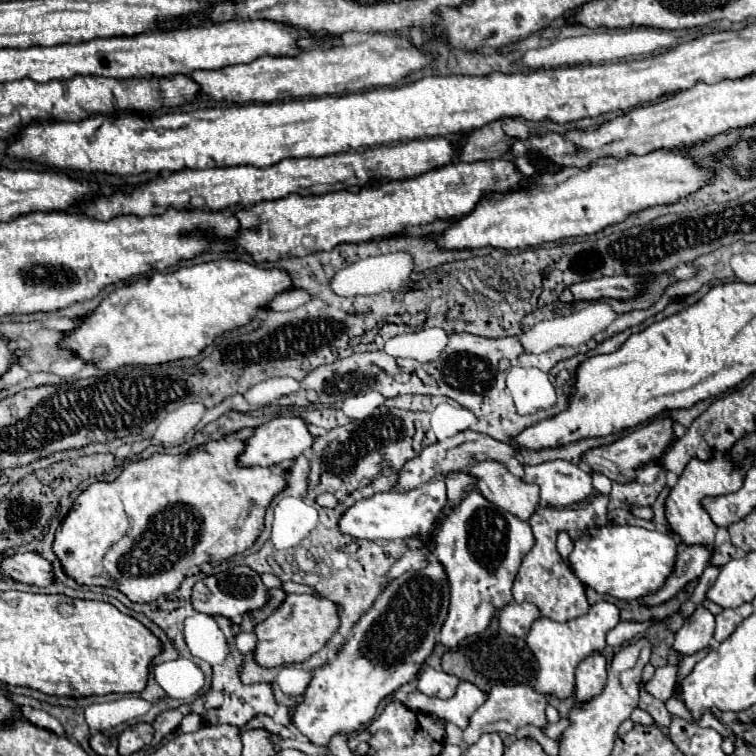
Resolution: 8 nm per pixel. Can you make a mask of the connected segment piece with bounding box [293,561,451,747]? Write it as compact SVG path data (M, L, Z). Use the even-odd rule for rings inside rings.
M439 561L429 563L427 567L419 571L407 571L401 577L397 577L371 605L371 609L355 623L355 633L349 639L349 643L337 653L335 661L319 667L315 671L315 677L305 689L305 699L295 709L293 725L297 731L301 731L311 743L325 747L329 739L335 733L351 733L359 725L369 723L377 711L377 705L383 697L391 695L395 689L399 689L403 683L409 683L419 673L423 661L431 655L437 635L441 631L443 621L447 619L451 591L447 589L447 573L443 573L443 565ZM373 655L379 655L379 659L373 659Z

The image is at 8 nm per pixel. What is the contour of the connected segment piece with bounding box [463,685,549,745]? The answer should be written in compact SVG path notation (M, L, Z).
M495 685L495 689L489 691L489 699L473 713L469 727L463 731L463 739L467 745L473 745L483 733L503 731L507 735L513 735L515 729L521 725L535 725L539 729L545 729L549 725L545 717L547 707L547 695L537 693L529 685Z

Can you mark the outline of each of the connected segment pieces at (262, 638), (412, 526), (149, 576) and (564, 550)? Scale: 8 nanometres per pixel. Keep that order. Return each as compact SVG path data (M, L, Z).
M287 595L283 603L261 623L255 625L255 661L259 667L281 667L289 663L301 663L315 651L319 651L339 627L335 605L327 599L313 595Z
M443 479L429 481L427 485L421 485L419 489L413 489L409 493L397 493L397 491L385 491L379 495L373 495L369 499L357 501L351 505L345 513L339 517L339 531L341 535L349 535L355 539L367 539L373 541L377 537L381 539L407 539L417 533L427 533L433 529L433 519L439 515L443 505L447 503L445 495L445 483Z
M221 439L185 455L155 453L149 459L127 463L115 481L91 483L73 501L73 509L55 533L53 553L61 561L65 575L79 585L113 587L125 593L133 603L147 603L175 591L193 567L205 561L227 559L249 549L263 529L267 505L273 495L285 487L285 479L269 473L267 467L237 467L235 459L241 451L243 441Z
M559 531L559 535L557 535L557 549L559 549L559 553L563 555L565 563L569 563L569 561L567 561L567 555L569 555L571 549L573 549L573 541L569 539L567 531Z

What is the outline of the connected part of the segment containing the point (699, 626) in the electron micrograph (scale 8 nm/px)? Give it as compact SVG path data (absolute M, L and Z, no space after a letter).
M699 607L695 609L695 613L691 613L691 617L683 621L681 629L675 635L673 649L681 657L687 657L697 653L699 649L709 647L713 639L713 629L715 629L715 617L707 609Z

